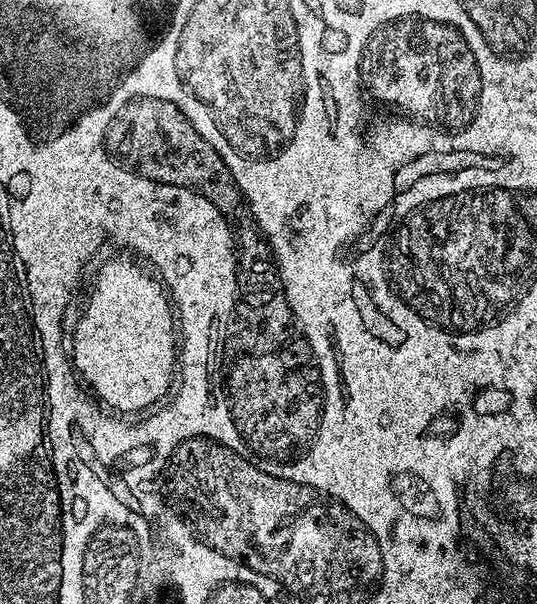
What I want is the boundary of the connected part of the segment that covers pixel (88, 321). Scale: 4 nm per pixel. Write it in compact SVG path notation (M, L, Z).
M117 253L114 259L107 260L98 269L93 279L93 288L85 299L85 308L73 327L73 335L71 331L71 362L74 372L80 382L113 413L145 413L160 404L174 386L175 368L179 363L179 327L175 322L175 307L171 296L156 274L148 275L136 262L140 263L128 254Z

